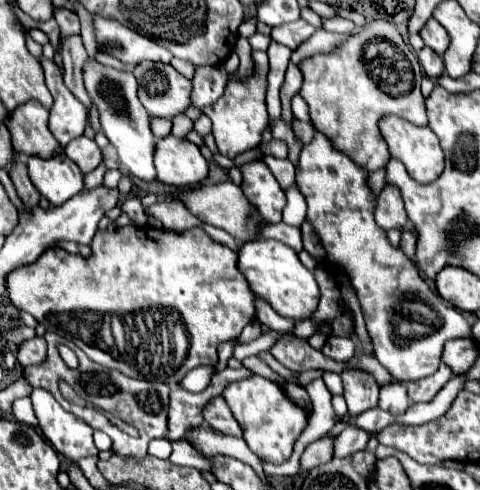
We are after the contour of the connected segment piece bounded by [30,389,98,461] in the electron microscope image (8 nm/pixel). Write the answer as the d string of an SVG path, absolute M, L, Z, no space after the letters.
M32 389L30 401L44 437L60 455L70 461L78 461L98 453L92 441L92 427L76 415L64 411L48 391Z

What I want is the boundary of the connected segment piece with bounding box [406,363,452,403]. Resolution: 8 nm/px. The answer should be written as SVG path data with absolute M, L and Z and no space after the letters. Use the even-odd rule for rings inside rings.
M440 363L438 371L426 379L418 379L418 381L412 381L408 383L408 397L414 401L414 403L428 403L434 399L434 395L448 383L448 379L452 377L450 373L450 367L446 367L444 363Z

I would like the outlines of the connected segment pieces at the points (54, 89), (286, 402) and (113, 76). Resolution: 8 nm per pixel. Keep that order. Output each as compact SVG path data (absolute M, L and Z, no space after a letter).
M44 55L40 57L40 65L44 69L46 87L54 97L54 105L50 109L50 131L58 139L62 147L72 139L80 137L86 129L86 107L68 91L62 81L60 69L54 61L48 61Z
M250 375L242 381L230 383L230 387L226 387L222 397L226 399L232 415L236 417L238 425L242 427L244 441L262 461L280 465L290 459L292 447L294 447L298 435L308 425L308 415L306 415L306 411L296 407L296 403L290 403L290 399L286 399L286 395L282 395L282 389L276 383L272 383L260 375Z
M88 59L84 65L84 83L90 99L96 103L100 113L102 131L108 137L108 141L116 147L118 159L124 169L128 169L130 175L142 179L142 181L154 181L154 135L150 131L150 115L142 107L138 95L136 95L136 79L132 71L116 71L112 67L106 67L94 59Z

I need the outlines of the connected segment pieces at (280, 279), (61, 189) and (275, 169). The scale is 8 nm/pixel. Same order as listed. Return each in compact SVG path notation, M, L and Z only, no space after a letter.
M260 237L256 241L244 243L240 247L238 257L240 257L238 267L244 273L246 281L250 283L250 289L256 295L264 297L278 315L282 315L286 319L294 319L294 321L312 317L312 313L316 311L318 301L320 301L320 289L314 279L314 273L308 271L300 263L294 249L290 249L288 245L284 245L280 241Z
M56 155L48 161L40 157L28 157L26 165L32 185L54 207L60 207L84 189L82 171L78 171L78 165L66 155Z
M264 157L264 161L266 161L266 165L270 167L270 171L274 173L274 177L276 177L276 181L280 183L280 187L282 189L288 189L292 183L294 183L294 173L296 173L296 169L294 169L294 165L288 161L288 159L274 159L274 157Z

